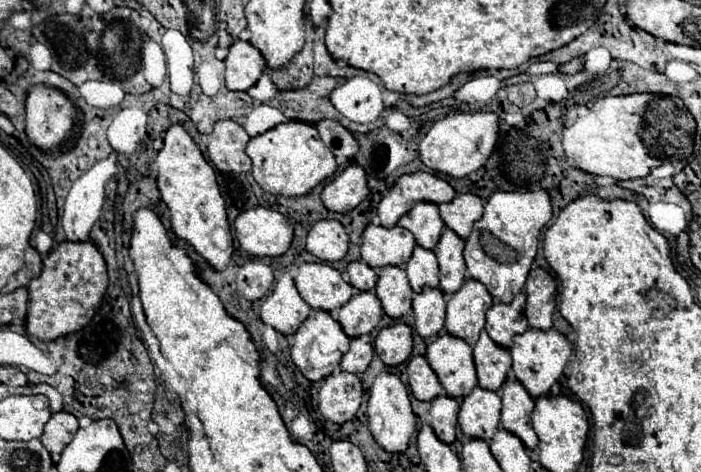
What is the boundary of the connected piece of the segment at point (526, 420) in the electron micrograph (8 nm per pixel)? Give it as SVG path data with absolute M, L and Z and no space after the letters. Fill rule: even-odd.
M507 382L499 392L503 408L501 408L501 426L511 434L521 438L527 450L537 448L537 436L531 428L531 414L533 414L533 398L525 392L519 382Z

